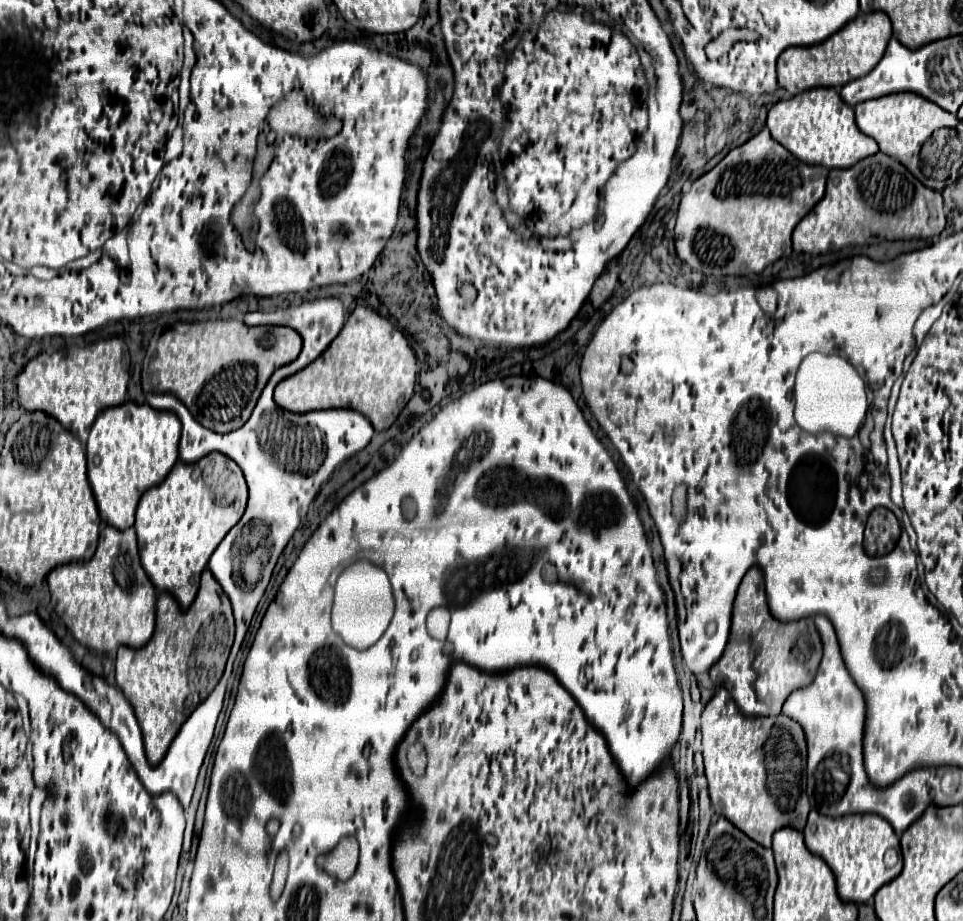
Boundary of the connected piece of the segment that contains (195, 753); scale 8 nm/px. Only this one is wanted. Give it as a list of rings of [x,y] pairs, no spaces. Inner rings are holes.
[[[225,679],[219,681],[219,685],[211,691],[211,695],[191,713],[191,717],[183,723],[183,727],[179,729],[177,737],[171,741],[169,745],[169,751],[165,755],[165,759],[149,769],[149,771],[141,771],[141,779],[145,779],[145,789],[151,793],[151,795],[161,795],[165,791],[173,791],[181,805],[187,809],[189,803],[191,803],[191,795],[193,795],[193,789],[195,789],[195,781],[197,781],[197,775],[199,775],[199,769],[203,765],[203,759],[205,759],[205,753],[209,749],[209,743],[213,739],[213,729],[215,729],[215,723],[217,723],[217,717],[221,713],[221,707],[223,707],[223,697],[225,697]]]

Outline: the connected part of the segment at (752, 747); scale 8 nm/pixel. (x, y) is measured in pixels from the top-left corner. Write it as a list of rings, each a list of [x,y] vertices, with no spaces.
[[[719,689],[715,693],[701,717],[705,777],[709,781],[711,805],[717,815],[727,817],[737,829],[741,829],[747,837],[751,837],[755,843],[761,843],[763,847],[771,847],[771,837],[781,827],[803,831],[809,815],[809,811],[779,811],[765,787],[763,745],[773,725],[773,717],[743,715],[727,689]]]

